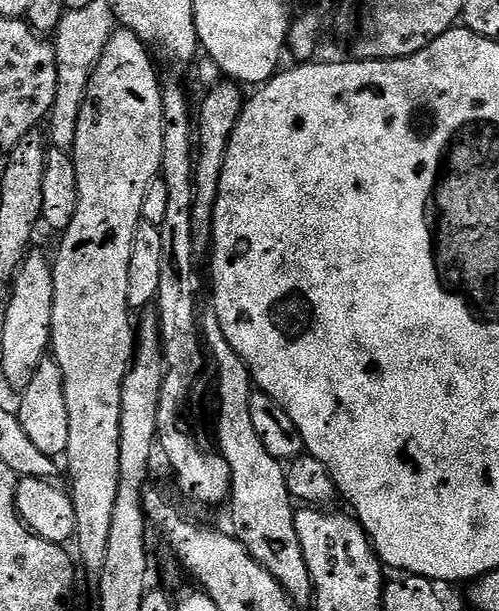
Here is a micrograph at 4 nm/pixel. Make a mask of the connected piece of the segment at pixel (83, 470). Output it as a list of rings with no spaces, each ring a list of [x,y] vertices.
[[[120,27],[108,40],[92,69],[70,150],[78,171],[78,211],[70,227],[63,230],[60,254],[54,257],[52,267],[54,307],[50,353],[62,371],[66,415],[70,415],[70,443],[66,460],[76,516],[74,546],[79,564],[82,569],[84,564],[92,579],[99,578],[102,567],[106,567],[106,546],[110,543],[110,526],[114,520],[114,502],[118,499],[120,482],[118,443],[122,427],[122,383],[138,344],[134,325],[128,322],[130,247],[134,243],[134,231],[142,220],[142,198],[146,195],[146,187],[150,187],[157,177],[162,163],[162,81],[156,78],[151,56],[149,46],[138,39],[138,35]]]

